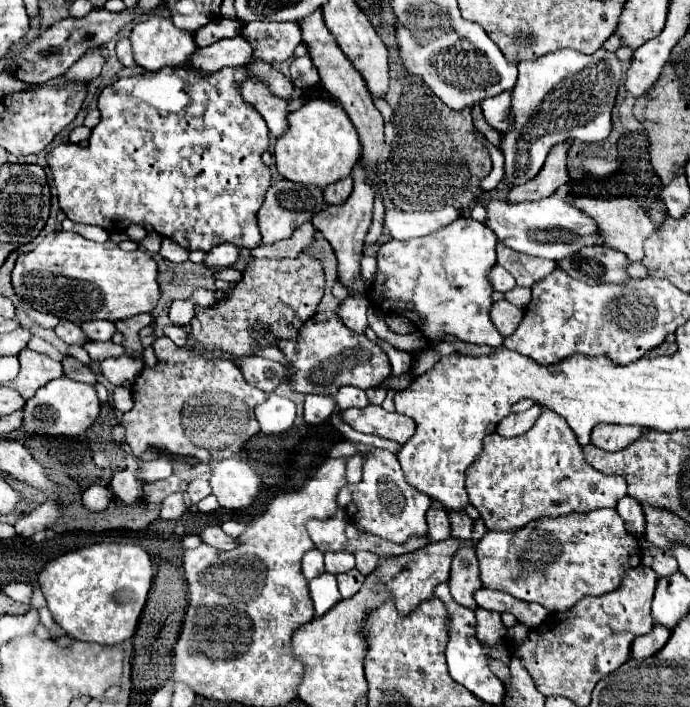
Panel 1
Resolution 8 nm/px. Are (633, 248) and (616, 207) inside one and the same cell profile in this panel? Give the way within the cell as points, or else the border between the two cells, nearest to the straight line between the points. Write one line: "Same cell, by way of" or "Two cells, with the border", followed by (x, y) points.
Same cell, by way of (625, 228)

